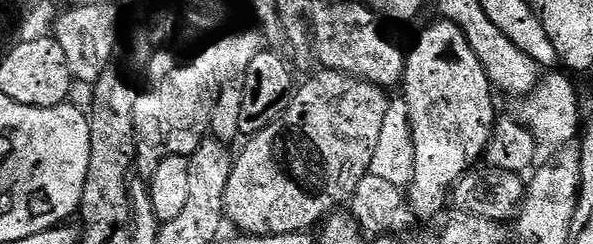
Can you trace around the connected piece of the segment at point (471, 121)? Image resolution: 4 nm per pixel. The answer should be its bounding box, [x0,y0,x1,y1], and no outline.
[401,19,496,219]

